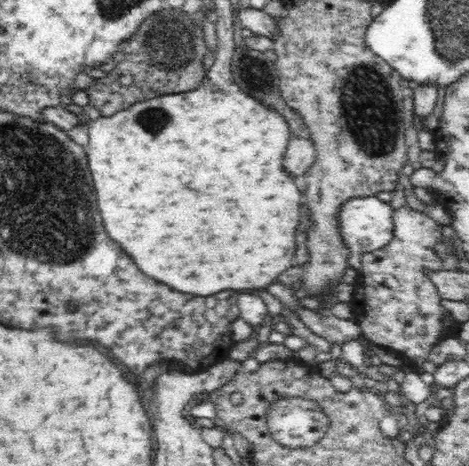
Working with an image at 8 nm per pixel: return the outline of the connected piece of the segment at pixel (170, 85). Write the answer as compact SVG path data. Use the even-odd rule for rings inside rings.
M166 6L143 20L138 30L122 42L111 59L117 66L105 77L93 79L94 84L86 89L88 104L100 110L102 117L107 117L138 101L190 92L200 87L206 74L202 61L208 54L204 42L202 24L196 24L181 8L174 10ZM124 73L133 76L133 87L122 84Z

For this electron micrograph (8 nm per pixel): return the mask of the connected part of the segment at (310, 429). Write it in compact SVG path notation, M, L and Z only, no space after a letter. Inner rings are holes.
M282 397L267 410L271 437L282 447L296 449L315 446L326 434L330 419L312 399Z

